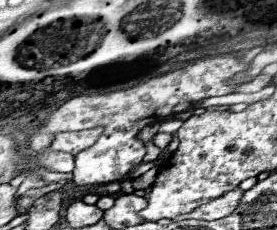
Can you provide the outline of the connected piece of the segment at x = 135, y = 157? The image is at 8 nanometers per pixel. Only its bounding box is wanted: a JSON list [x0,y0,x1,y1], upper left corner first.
[29,57,247,185]

